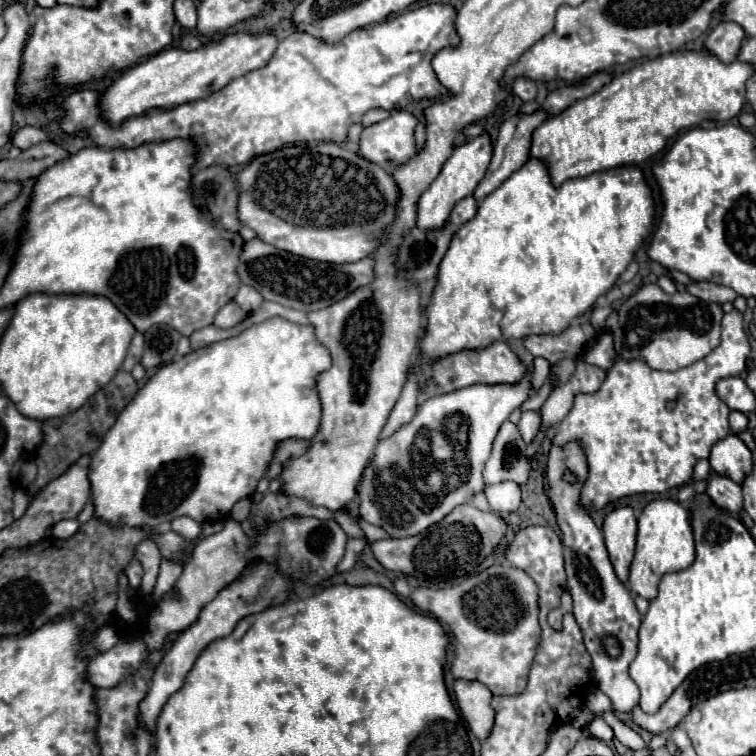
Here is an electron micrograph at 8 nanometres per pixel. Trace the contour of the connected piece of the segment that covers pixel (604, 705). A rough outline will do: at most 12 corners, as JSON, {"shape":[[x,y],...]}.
{"shape":[[596,689],[586,698],[592,716],[612,712],[612,702]]}

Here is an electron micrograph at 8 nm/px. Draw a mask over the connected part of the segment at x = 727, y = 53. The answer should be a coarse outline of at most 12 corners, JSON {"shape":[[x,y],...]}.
{"shape":[[720,22],[702,50],[730,64],[736,60],[744,30]]}

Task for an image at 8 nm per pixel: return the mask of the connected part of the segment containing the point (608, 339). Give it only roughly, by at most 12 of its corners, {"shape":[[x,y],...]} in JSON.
{"shape":[[612,336],[598,342],[584,352],[582,360],[608,370],[612,366]]}

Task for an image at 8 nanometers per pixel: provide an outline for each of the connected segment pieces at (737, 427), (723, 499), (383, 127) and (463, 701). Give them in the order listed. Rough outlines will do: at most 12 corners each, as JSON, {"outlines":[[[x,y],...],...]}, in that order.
{"outlines":[[[730,412],[730,430],[740,434],[746,430],[748,418],[740,412]],[[712,472],[706,492],[730,512],[742,510],[740,484]],[[412,114],[362,130],[358,154],[392,172],[416,150]],[[456,680],[454,696],[462,718],[478,740],[492,728],[492,692]]]}

